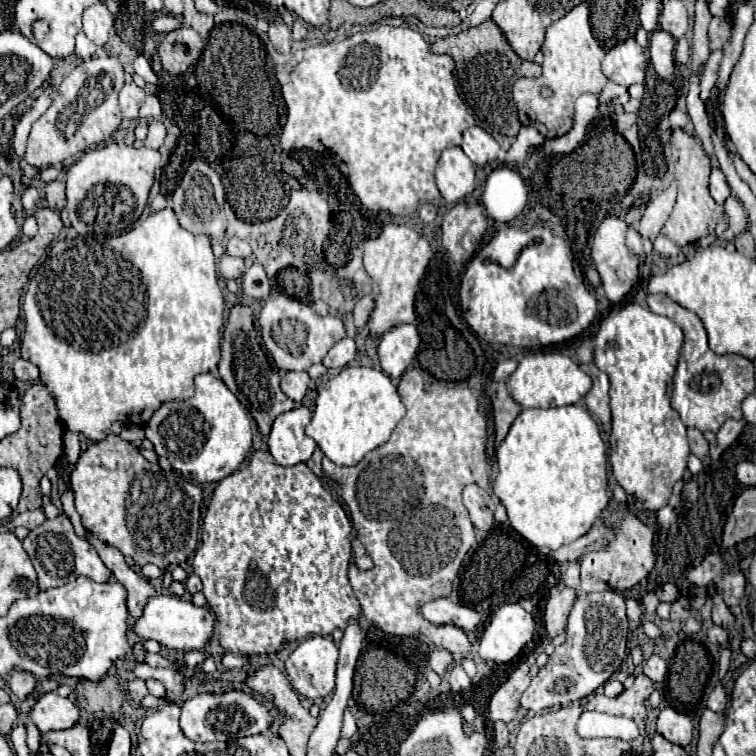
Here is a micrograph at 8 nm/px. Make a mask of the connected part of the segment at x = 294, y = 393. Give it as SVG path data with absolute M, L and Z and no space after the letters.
M287 371L281 377L281 389L283 393L293 399L297 405L301 403L301 399L307 393L307 385L309 385L309 375L305 371Z

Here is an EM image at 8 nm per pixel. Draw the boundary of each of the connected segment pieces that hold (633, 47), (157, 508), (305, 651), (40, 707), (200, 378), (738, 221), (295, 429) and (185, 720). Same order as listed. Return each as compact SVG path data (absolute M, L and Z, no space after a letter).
M629 37L625 43L615 45L605 55L601 69L611 81L629 87L633 83L645 81L647 57L643 47L635 41L635 37Z
M109 435L81 453L71 471L71 489L83 527L131 557L137 567L145 563L155 563L161 569L175 567L197 545L201 489L183 477L169 479L159 465L149 463L133 443L119 435Z
M309 637L285 661L291 685L307 699L327 697L335 687L337 647L331 637Z
M53 691L45 693L35 703L35 707L31 709L29 715L31 715L31 721L39 727L41 733L71 729L81 721L79 707L71 699L59 697Z
M211 373L197 375L195 389L197 389L195 397L191 397L187 401L165 403L147 423L145 435L155 445L157 455L165 457L173 465L173 469L177 469L181 475L193 479L195 483L213 483L213 481L217 483L223 477L231 475L245 461L247 453L251 451L251 425L249 425L249 417L247 417L243 405L227 389L227 385L221 379L213 377Z
M729 201L727 203L727 211L725 211L731 219L733 219L733 235L739 235L747 229L747 211L743 209L743 205L739 201Z
M301 405L287 413L281 413L269 435L269 449L275 461L283 467L291 467L297 463L305 463L313 451L315 441L305 435L305 425L311 421L311 411Z
M227 691L221 695L203 693L193 699L187 699L181 707L181 729L187 739L199 743L235 741L239 737L263 733L269 727L271 727L271 717L267 707L243 691Z

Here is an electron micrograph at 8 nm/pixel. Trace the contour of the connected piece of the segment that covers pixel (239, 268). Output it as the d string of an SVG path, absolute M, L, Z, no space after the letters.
M223 255L219 259L219 273L225 279L241 279L243 271L245 271L245 259L231 257L231 255Z

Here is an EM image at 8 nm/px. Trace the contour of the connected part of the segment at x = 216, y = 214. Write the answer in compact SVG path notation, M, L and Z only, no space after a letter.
M195 159L187 167L183 181L171 199L173 199L173 211L183 229L195 235L207 235L209 239L217 239L217 241L223 239L223 233L227 229L227 217L223 211L225 191L223 191L221 177L215 173L215 169L209 163L205 163L203 159Z

